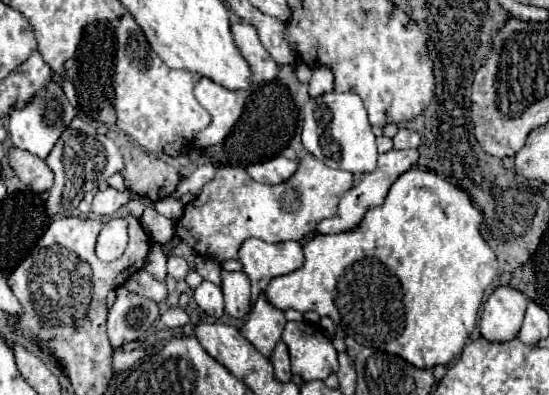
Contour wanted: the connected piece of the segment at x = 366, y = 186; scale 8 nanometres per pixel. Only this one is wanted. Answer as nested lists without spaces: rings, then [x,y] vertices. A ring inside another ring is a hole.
[[[390,150],[386,154],[378,156],[378,166],[374,172],[366,174],[362,178],[362,182],[358,186],[354,186],[352,190],[348,190],[338,206],[338,214],[334,218],[326,218],[318,224],[318,232],[350,232],[352,228],[356,228],[356,224],[360,224],[360,220],[364,218],[364,212],[368,212],[368,208],[380,206],[390,190],[390,186],[394,184],[394,180],[404,174],[406,170],[410,170],[418,160],[418,150]]]

